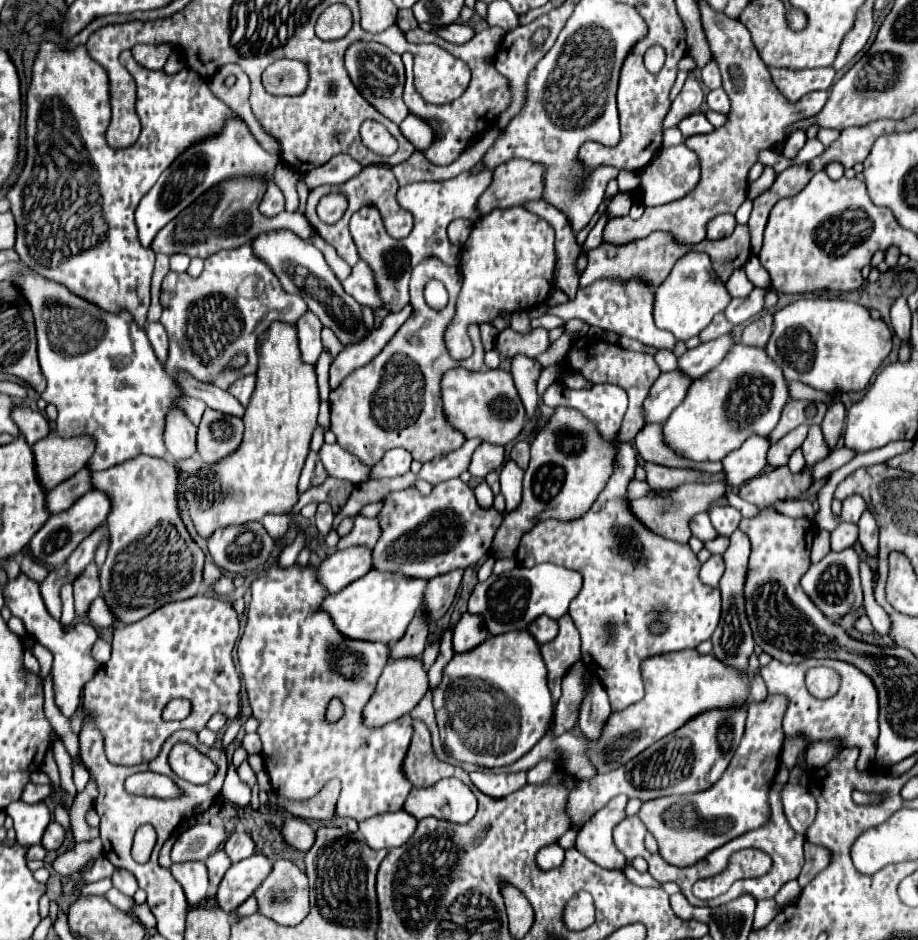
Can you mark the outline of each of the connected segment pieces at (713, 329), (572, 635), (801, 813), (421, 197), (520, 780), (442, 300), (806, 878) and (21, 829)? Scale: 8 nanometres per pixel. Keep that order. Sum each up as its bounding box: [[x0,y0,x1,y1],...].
[[699,314,733,342],[541,614,579,702],[781,782,817,834],[351,170,493,312],[471,772,525,798],[425,280,447,310],[797,842,831,886],[5,800,51,846]]

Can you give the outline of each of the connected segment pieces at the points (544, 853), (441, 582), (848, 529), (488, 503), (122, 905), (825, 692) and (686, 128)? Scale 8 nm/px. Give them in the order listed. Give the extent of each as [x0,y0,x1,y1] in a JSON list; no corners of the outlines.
[[535,842,565,870],[425,570,463,620],[831,522,857,552],[475,482,493,510],[107,888,135,912],[807,668,839,698],[679,114,713,138]]

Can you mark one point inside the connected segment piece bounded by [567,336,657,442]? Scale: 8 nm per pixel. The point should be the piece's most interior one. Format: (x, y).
(601, 363)

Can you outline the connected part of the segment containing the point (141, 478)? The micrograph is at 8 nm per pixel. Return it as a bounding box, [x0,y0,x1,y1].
[91,458,205,626]

